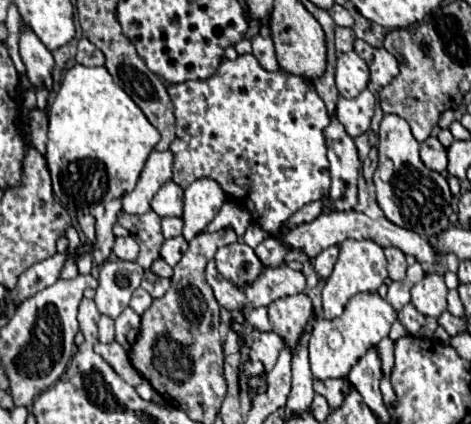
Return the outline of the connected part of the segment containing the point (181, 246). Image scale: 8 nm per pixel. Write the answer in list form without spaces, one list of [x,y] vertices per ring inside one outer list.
[[[184,237],[168,239],[168,241],[164,241],[164,245],[162,245],[162,259],[164,259],[170,267],[174,267],[174,265],[182,259],[182,255],[184,255],[186,249],[188,249],[188,241],[186,241]]]

